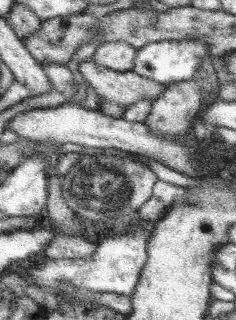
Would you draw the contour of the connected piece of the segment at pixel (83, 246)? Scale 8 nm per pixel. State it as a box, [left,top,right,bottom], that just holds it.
[44,234,97,259]

